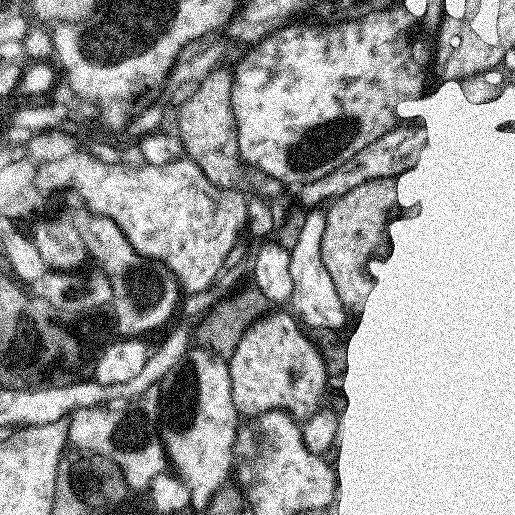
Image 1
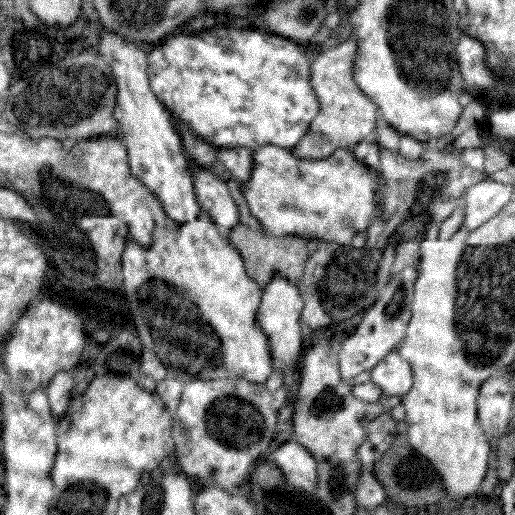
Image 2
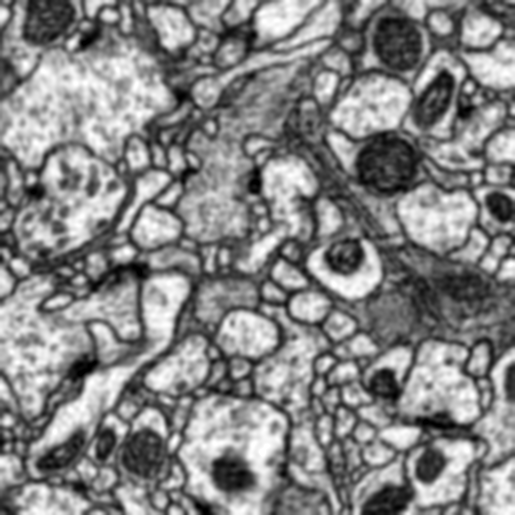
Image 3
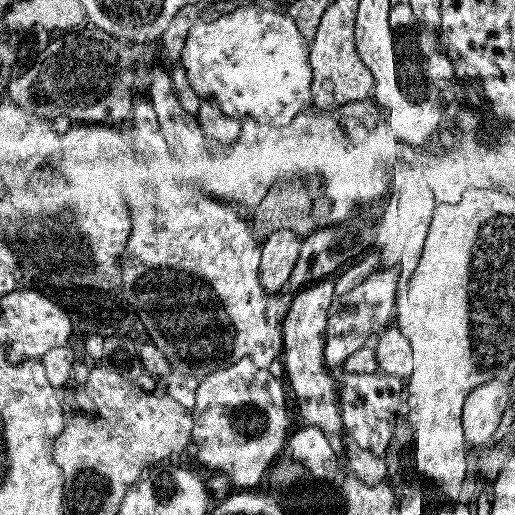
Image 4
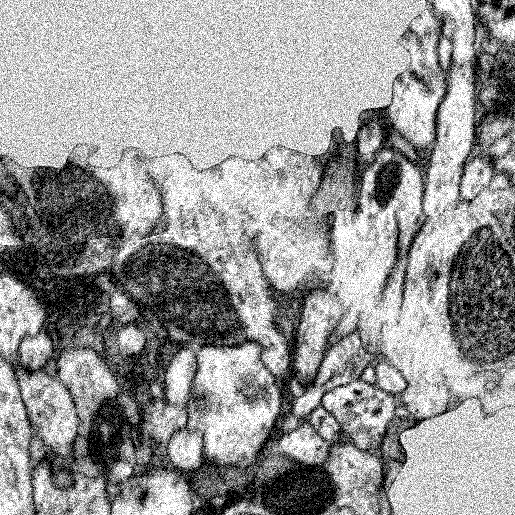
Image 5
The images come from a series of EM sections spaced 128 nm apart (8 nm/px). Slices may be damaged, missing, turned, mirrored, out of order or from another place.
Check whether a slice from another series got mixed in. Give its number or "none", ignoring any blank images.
3

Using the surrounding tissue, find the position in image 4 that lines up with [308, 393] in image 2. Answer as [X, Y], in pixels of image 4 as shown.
[307, 370]

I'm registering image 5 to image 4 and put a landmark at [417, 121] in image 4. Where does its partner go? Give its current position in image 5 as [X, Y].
[429, 114]

